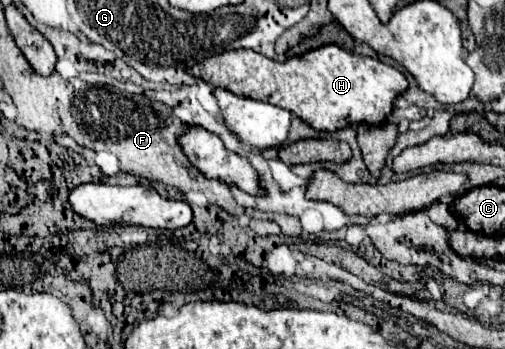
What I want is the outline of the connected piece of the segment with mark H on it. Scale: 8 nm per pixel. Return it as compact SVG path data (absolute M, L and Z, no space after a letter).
M336 45L312 49L284 63L272 61L252 49L234 49L192 65L188 73L236 95L288 109L318 131L338 131L354 123L380 125L392 113L394 99L408 87L406 77L392 65L348 53Z

